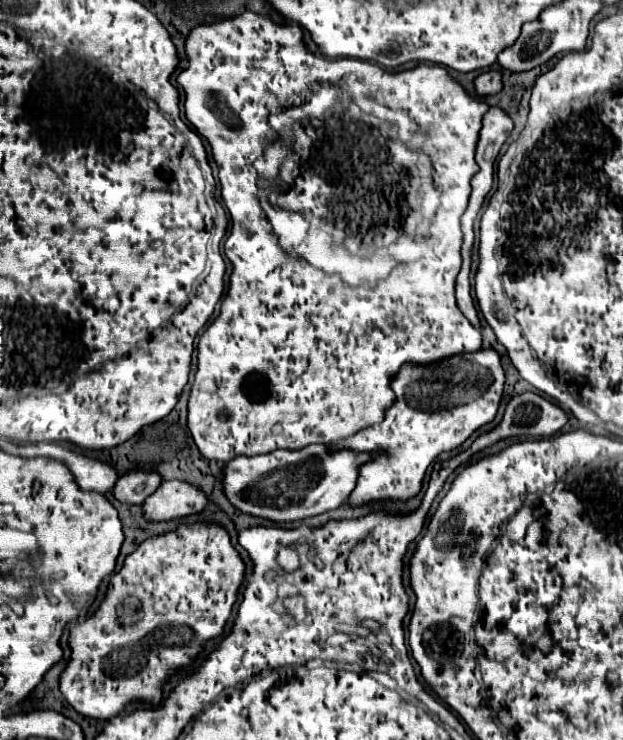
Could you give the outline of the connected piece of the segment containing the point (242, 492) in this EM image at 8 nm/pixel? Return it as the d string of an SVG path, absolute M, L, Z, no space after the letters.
M310 444L300 450L274 450L262 456L238 456L226 464L224 492L242 512L272 522L296 522L342 506L352 494L358 470L374 454L332 450L328 444Z

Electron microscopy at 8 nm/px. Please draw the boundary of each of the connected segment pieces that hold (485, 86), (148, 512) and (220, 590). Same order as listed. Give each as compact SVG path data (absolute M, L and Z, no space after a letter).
M488 70L482 72L476 80L474 80L476 92L478 96L488 96L488 94L496 94L502 90L502 72L500 70Z
M170 480L162 482L160 488L146 498L144 516L148 520L172 520L198 514L206 504L208 496L202 492L202 488L190 482Z
M194 522L194 524L178 524L176 530L152 536L148 540L144 540L124 562L124 568L112 576L110 586L108 586L108 594L106 600L100 604L98 612L88 616L84 622L80 620L72 630L70 630L70 648L72 648L72 656L70 662L66 666L66 670L60 676L60 692L64 694L64 698L68 700L68 704L80 712L82 716L88 718L96 718L96 720L112 720L116 716L120 716L130 704L134 702L144 702L144 704L160 704L162 702L162 690L164 684L168 682L170 676L174 676L180 668L186 668L188 664L192 664L206 648L206 644L212 638L220 638L224 634L224 626L232 614L232 606L236 604L236 596L238 596L238 588L242 584L246 576L246 564L240 558L240 554L236 552L236 548L230 542L230 536L226 532L224 526L216 524L216 522Z

